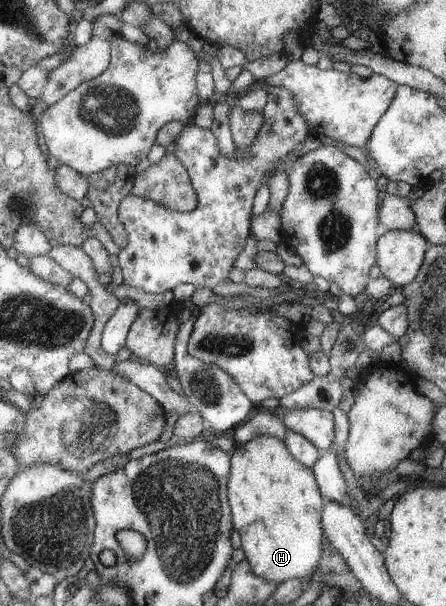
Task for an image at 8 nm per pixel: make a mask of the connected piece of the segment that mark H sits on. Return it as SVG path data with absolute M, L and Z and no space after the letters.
M260 436L232 454L232 469L228 482L230 509L234 529L241 537L241 548L255 575L277 584L292 578L313 579L314 570L322 561L325 531L322 525L323 495L314 472L302 465L277 436Z

